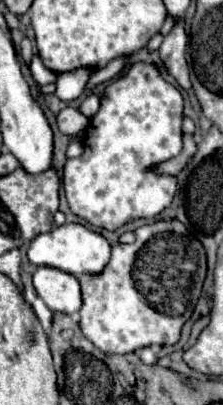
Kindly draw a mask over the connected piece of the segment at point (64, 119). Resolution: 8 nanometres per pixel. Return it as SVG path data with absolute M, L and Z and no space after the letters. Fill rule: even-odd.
M67 106L57 114L57 124L63 134L77 136L79 132L83 132L89 126L89 120L81 114L81 110L77 106Z

